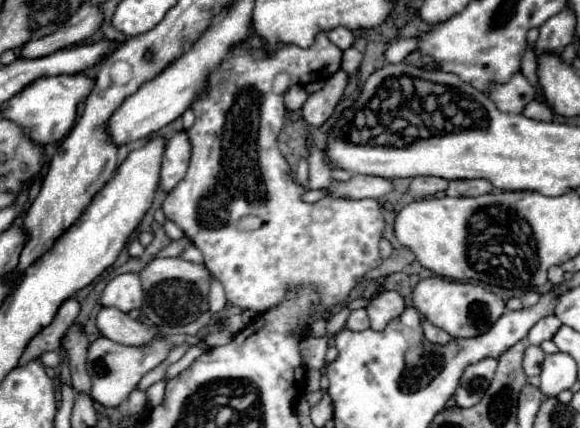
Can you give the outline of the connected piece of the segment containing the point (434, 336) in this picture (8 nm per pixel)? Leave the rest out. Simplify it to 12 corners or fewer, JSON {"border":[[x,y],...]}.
{"border":[[421,318],[423,334],[429,342],[447,344],[451,336],[429,320]]}

